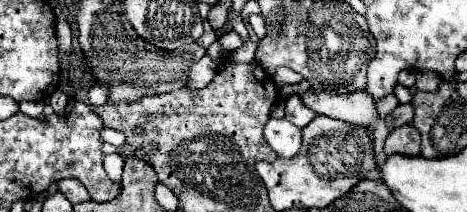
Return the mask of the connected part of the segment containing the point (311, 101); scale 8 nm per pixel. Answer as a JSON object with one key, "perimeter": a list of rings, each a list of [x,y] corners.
{"perimeter":[[[311,88],[307,92],[299,94],[301,102],[311,108],[317,114],[345,120],[355,126],[369,126],[377,120],[375,100],[371,94],[365,94],[363,90],[351,92],[351,94],[331,94],[327,90],[313,92]]]}

